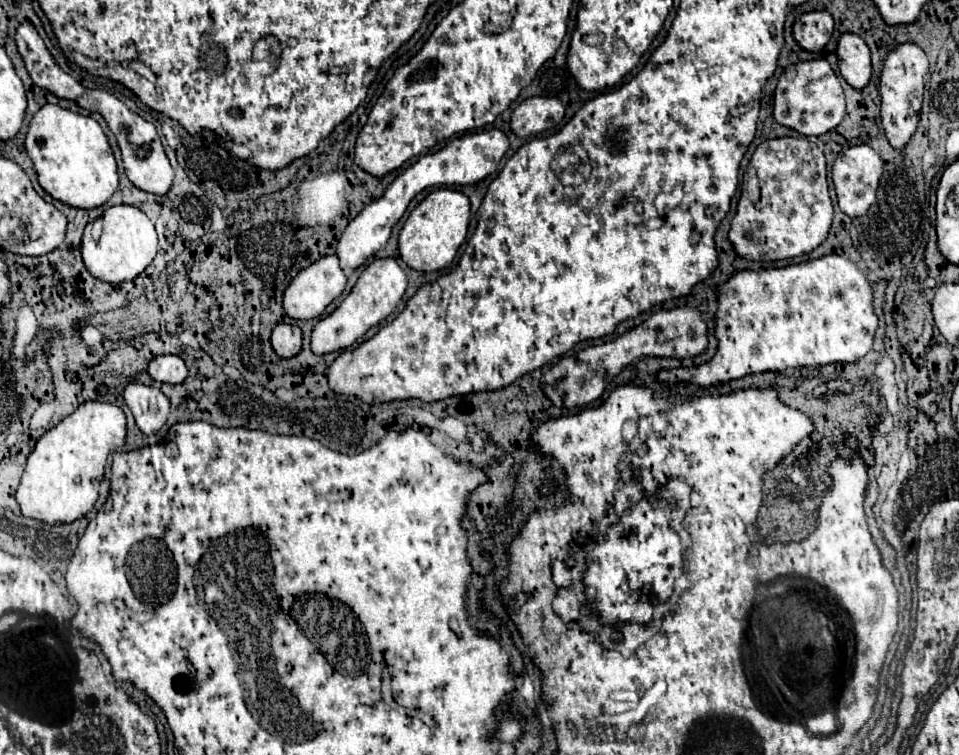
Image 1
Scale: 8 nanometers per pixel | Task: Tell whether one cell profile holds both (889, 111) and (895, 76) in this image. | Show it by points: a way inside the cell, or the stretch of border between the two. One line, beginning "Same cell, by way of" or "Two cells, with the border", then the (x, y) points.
Same cell, by way of (900, 102)

